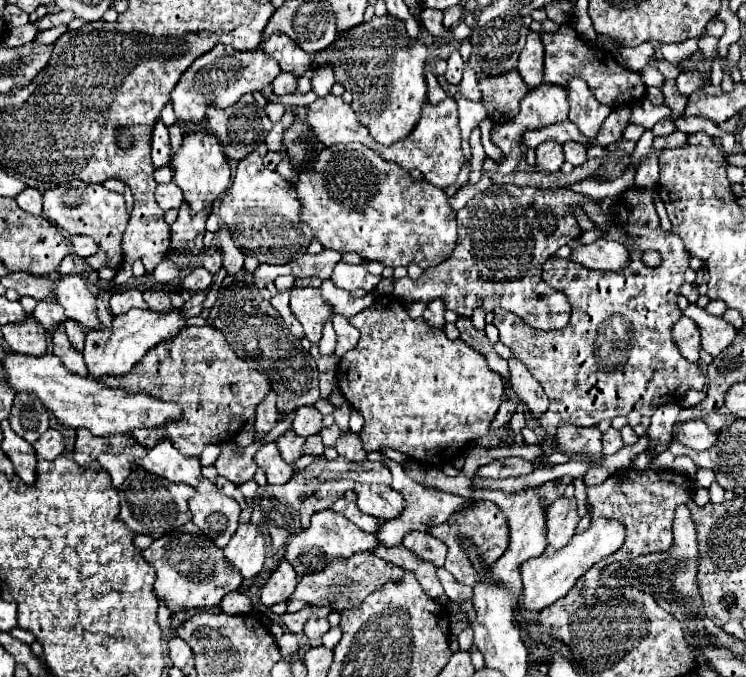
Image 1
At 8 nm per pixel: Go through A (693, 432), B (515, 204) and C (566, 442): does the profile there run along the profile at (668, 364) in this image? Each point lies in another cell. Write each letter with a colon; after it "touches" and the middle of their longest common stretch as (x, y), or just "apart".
A: apart
B: touches (553, 289)
C: touches (573, 425)

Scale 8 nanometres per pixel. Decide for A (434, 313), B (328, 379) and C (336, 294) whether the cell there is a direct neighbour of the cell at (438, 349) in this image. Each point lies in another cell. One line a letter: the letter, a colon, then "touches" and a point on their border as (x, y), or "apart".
A: touches (430, 325)
B: touches (336, 378)
C: touches (362, 309)

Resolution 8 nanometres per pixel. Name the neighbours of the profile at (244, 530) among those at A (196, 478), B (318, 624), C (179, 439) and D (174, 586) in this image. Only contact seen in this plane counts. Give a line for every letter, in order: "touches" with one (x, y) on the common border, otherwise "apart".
A: apart
B: apart
C: apart
D: touches (230, 567)

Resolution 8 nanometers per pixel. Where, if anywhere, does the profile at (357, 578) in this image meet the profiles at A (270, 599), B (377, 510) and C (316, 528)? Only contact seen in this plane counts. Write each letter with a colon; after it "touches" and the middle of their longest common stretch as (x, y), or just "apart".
A: touches (295, 587)
B: apart
C: touches (334, 561)

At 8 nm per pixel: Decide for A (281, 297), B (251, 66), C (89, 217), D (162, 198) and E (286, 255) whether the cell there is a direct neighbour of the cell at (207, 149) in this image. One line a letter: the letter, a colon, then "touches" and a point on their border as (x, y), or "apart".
A: apart
B: touches (194, 127)
C: apart
D: touches (180, 188)
E: touches (223, 194)

